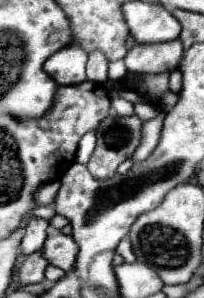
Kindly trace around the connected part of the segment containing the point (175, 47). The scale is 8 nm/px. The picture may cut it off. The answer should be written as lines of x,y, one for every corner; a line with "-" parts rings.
179,39
163,45
133,45
125,55
125,67
131,73
163,73
179,67
183,45

